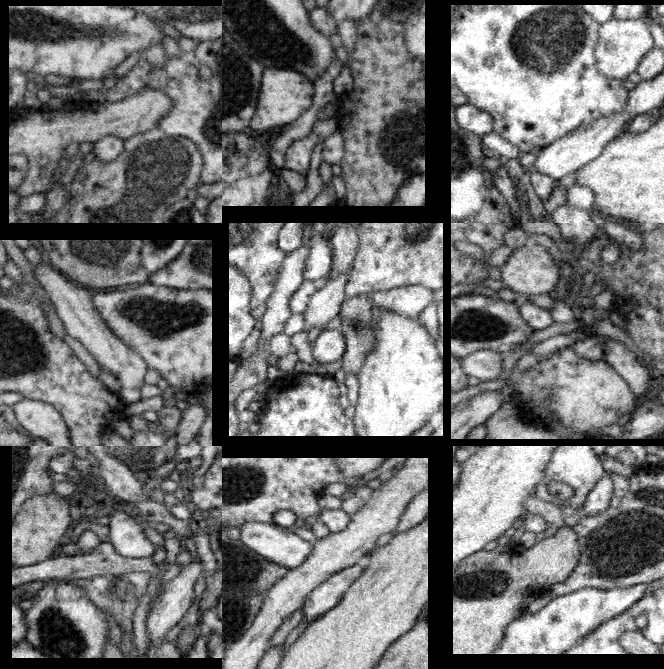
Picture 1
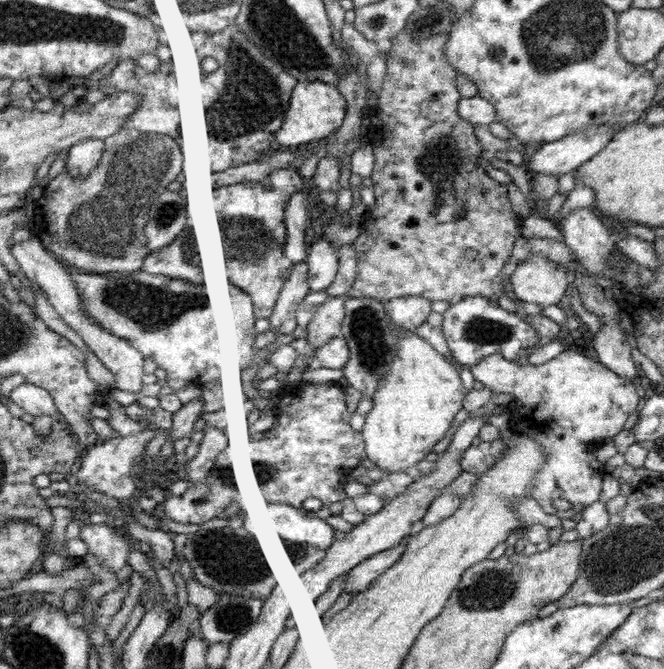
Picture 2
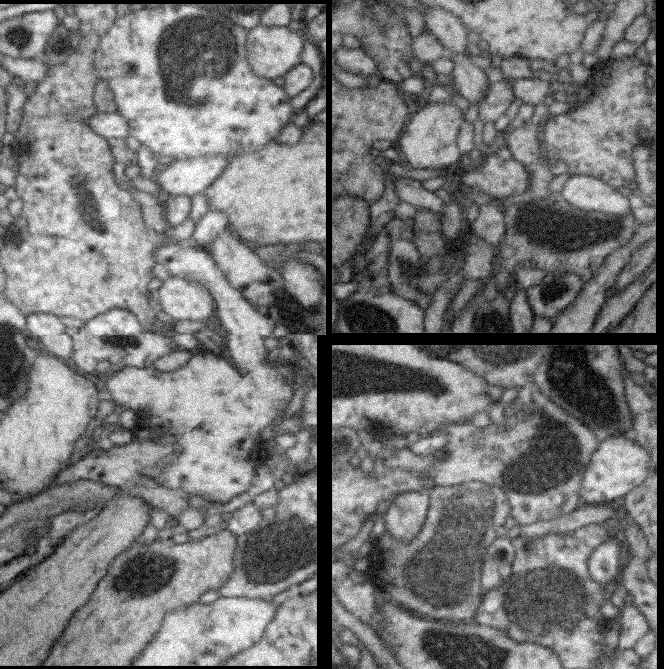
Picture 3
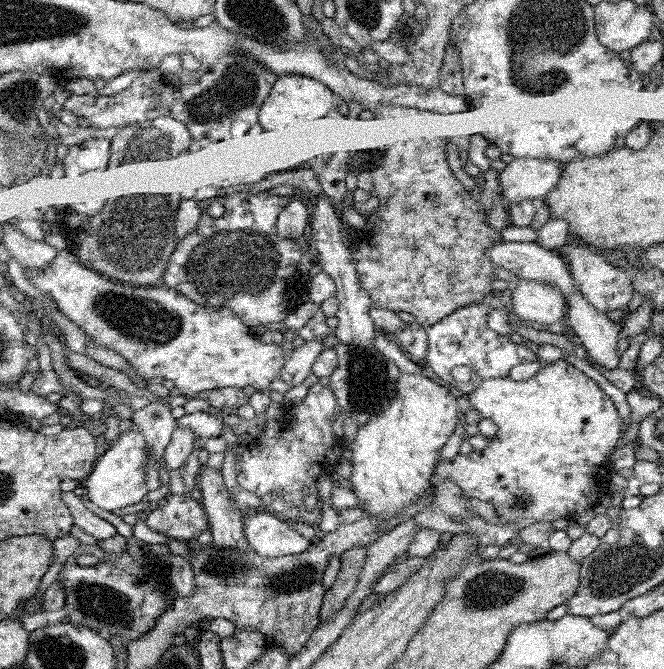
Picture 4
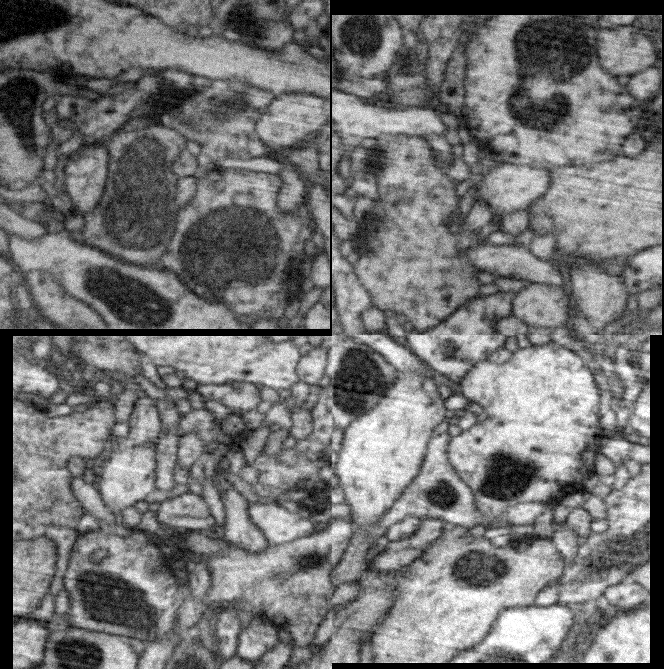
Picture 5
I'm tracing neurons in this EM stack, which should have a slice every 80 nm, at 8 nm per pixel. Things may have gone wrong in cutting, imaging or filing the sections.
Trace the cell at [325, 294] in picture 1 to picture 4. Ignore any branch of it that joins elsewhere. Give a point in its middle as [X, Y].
[299, 367]

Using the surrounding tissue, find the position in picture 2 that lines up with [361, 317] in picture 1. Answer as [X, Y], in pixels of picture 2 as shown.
[368, 325]

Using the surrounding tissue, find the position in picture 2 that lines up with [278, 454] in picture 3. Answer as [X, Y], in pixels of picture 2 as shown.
[624, 463]

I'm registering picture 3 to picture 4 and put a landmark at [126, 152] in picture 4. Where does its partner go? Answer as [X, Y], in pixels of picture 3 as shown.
[443, 515]

